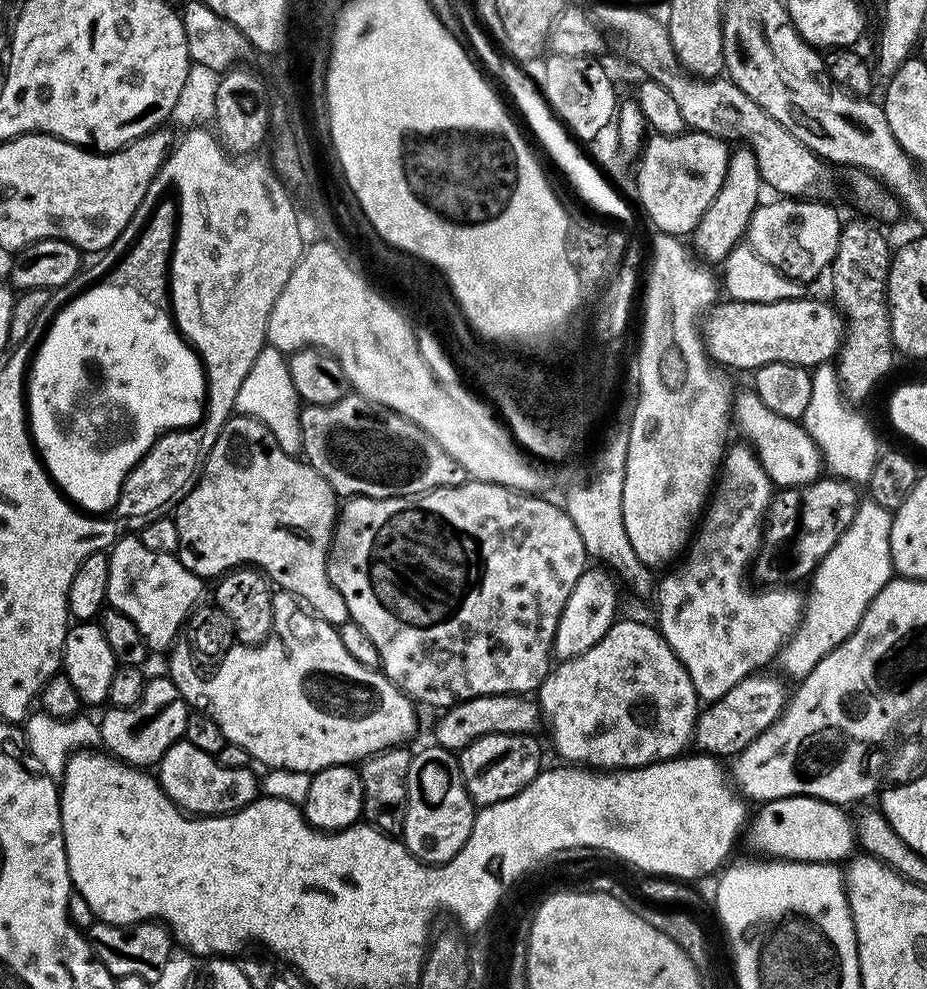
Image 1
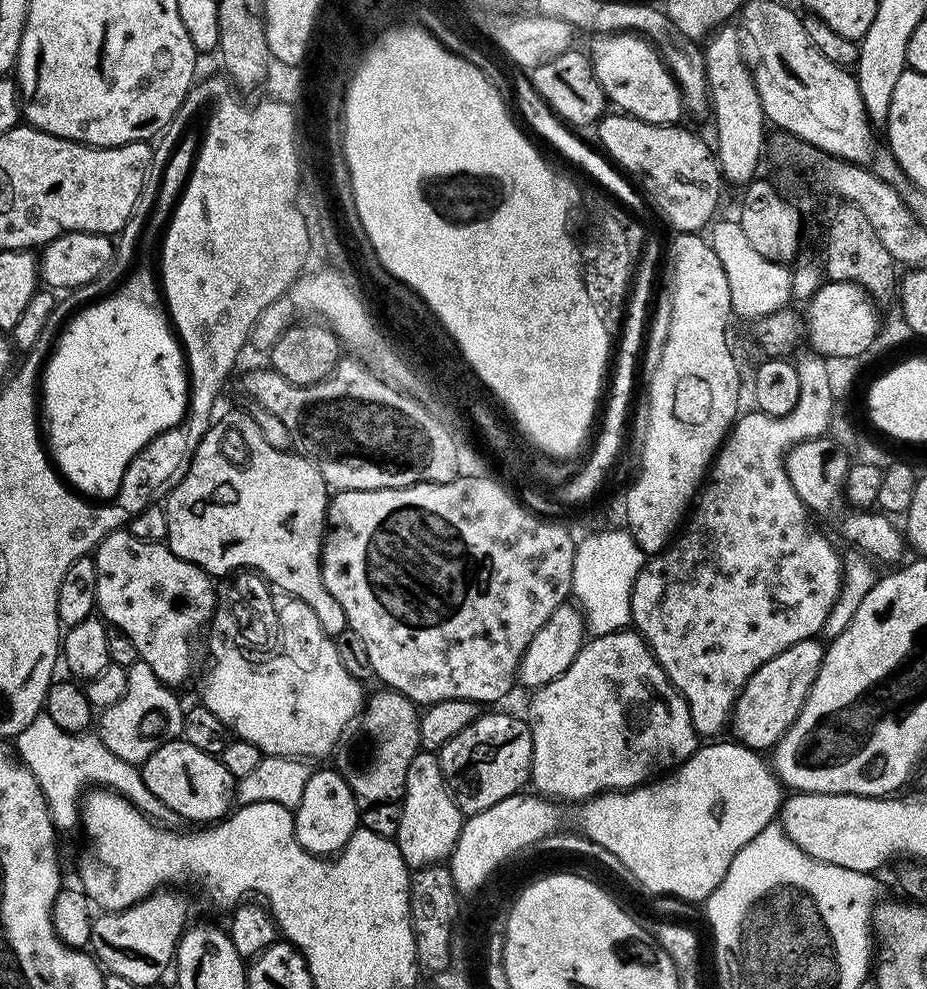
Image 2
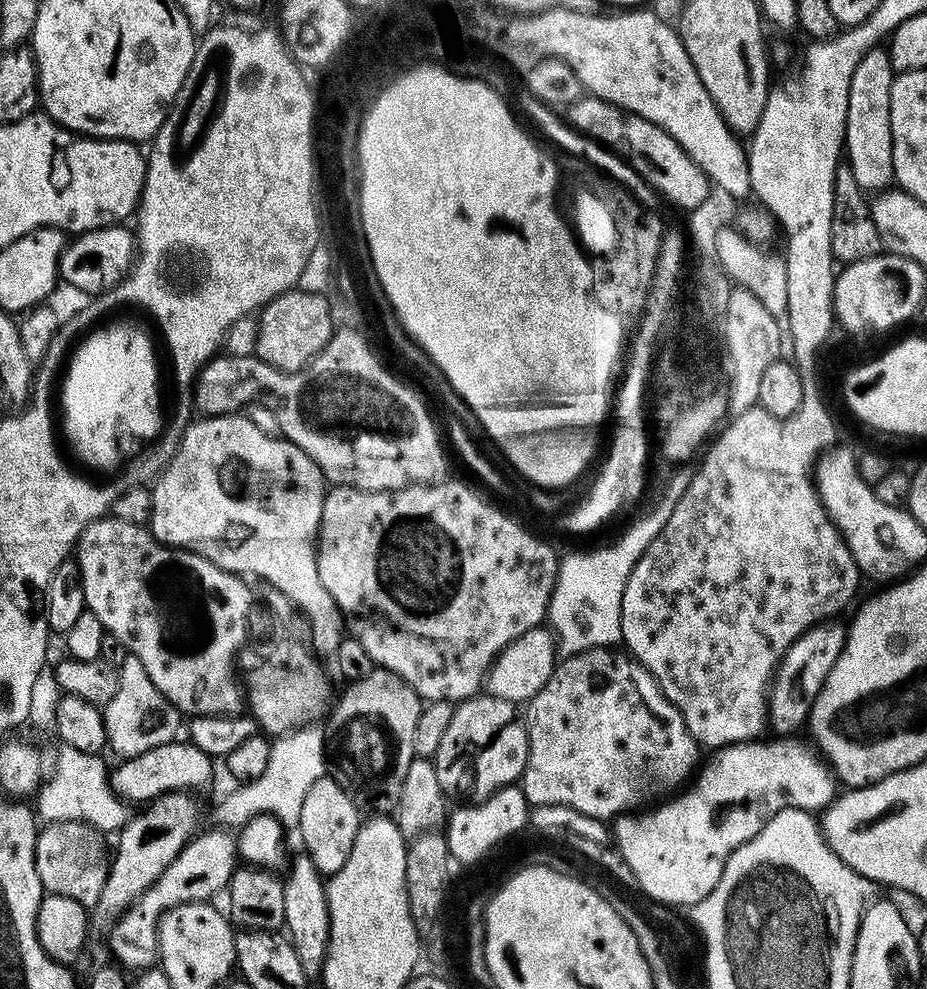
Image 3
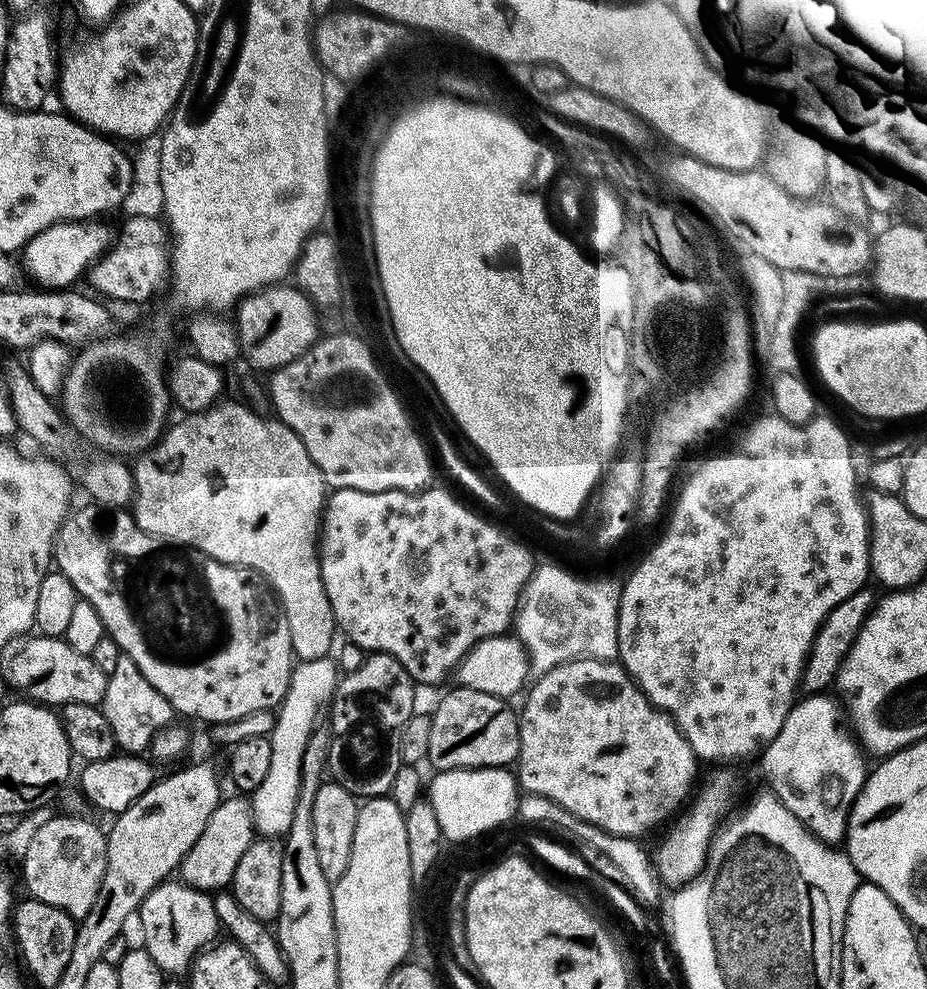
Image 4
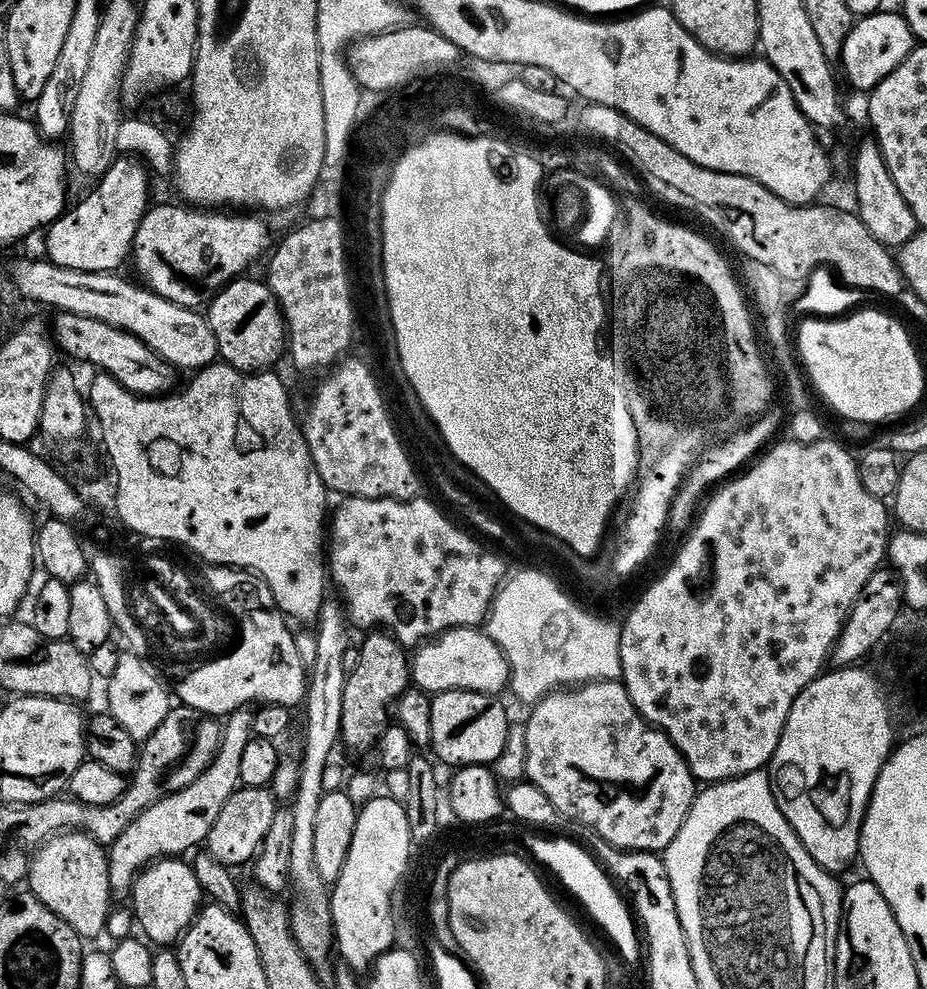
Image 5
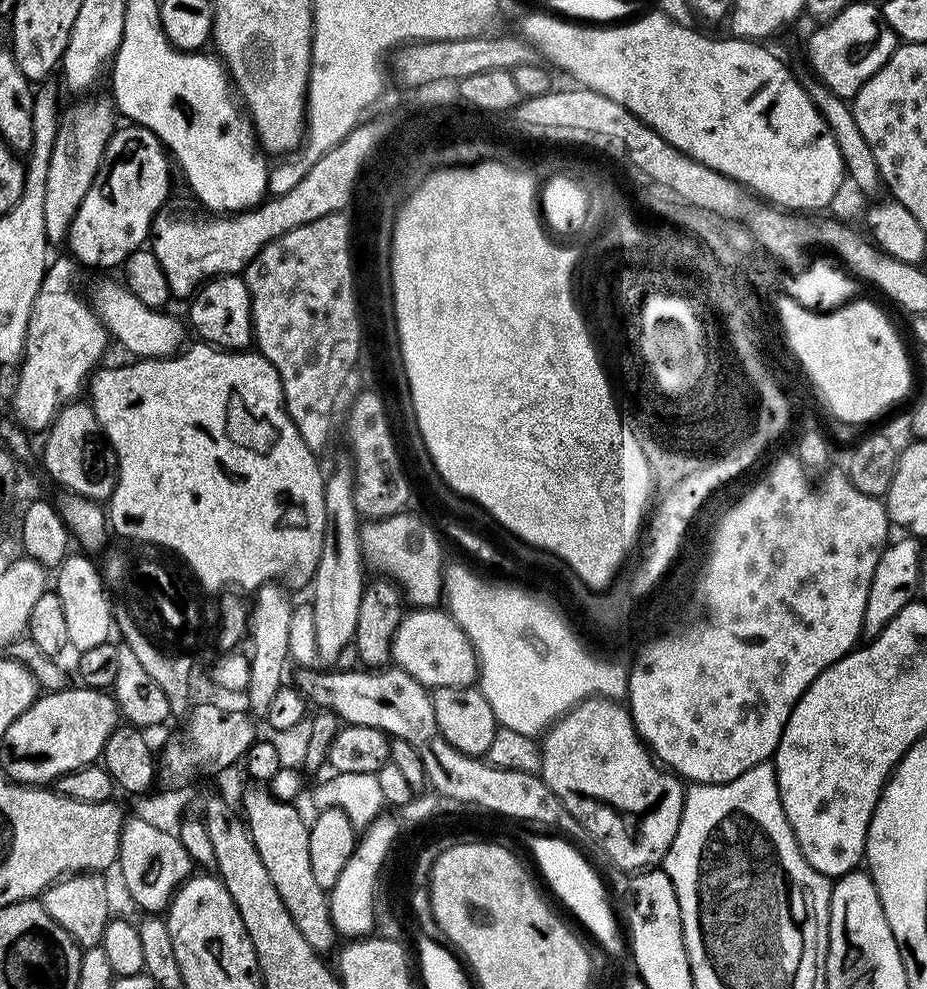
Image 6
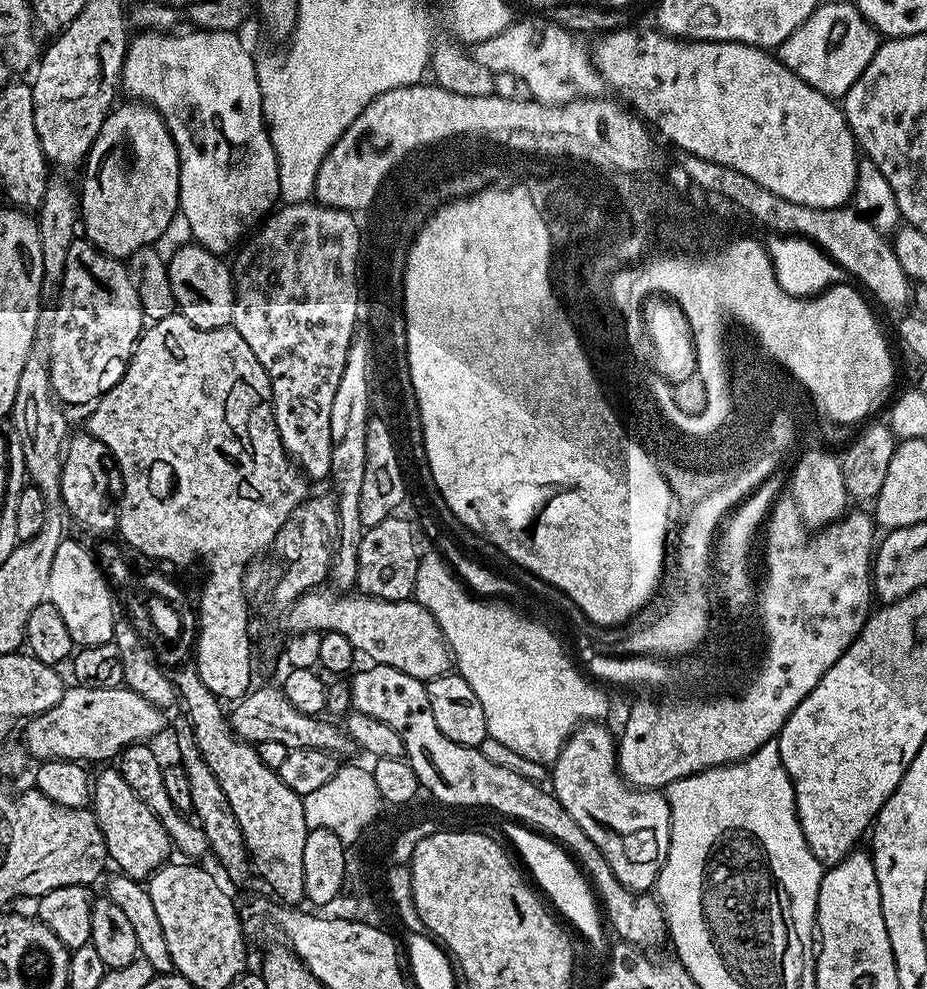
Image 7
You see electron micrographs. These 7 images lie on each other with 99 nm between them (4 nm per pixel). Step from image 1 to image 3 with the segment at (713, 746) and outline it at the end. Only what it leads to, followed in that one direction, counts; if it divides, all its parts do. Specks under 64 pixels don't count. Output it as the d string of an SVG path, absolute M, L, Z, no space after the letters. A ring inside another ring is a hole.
M829 618L815 624L813 628L807 628L793 644L788 647L786 654L780 659L776 666L776 671L772 673L770 687L766 692L768 701L768 722L767 727L772 728L777 737L784 738L789 734L796 734L796 731L803 729L808 723L808 715L814 706L814 702L818 698L818 694L822 690L822 686L826 682L826 678L830 674L830 670L834 670L834 662L838 662L838 654L842 654L844 643L848 637L845 625L839 624L839 619Z

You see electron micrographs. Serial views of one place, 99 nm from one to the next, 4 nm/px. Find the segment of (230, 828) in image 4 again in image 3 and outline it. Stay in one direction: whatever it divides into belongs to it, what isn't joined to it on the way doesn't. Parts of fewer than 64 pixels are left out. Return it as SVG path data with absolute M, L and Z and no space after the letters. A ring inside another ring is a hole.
M210 828L210 831L201 834L195 835L184 845L178 857L166 866L159 878L109 929L106 936L108 946L121 967L132 968L134 972L155 967L160 952L157 926L160 925L163 915L178 905L209 901L214 898L214 894L229 885L238 866L237 839L222 828Z

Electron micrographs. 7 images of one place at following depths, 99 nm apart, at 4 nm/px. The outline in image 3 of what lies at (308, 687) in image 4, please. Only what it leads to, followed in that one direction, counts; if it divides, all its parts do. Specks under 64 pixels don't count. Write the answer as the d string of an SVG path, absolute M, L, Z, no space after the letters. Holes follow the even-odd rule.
M305 726L272 740L270 762L264 773L249 784L236 786L229 796L224 796L212 812L213 825L236 830L252 821L255 816L273 816L285 829L295 829L302 818L302 802L314 782L326 774L324 768L324 732L320 726Z

